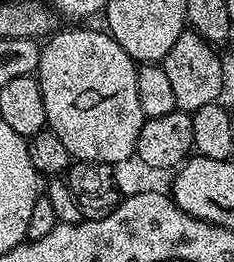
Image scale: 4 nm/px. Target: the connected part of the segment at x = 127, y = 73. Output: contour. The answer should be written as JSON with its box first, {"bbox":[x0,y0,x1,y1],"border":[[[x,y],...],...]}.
{"bbox":[36,29,144,164],"border":[[[101,29],[99,30],[100,31],[66,30],[63,34],[58,34],[59,32],[51,33],[49,37],[45,39],[44,45],[41,47],[42,55],[38,61],[36,77],[40,84],[40,92],[44,96],[46,125],[53,134],[60,136],[60,140],[64,143],[64,148],[68,148],[71,159],[84,162],[117,164],[116,162],[122,162],[125,158],[133,159],[135,157],[134,149],[136,148],[136,140],[140,136],[140,128],[144,121],[142,109],[140,108],[140,96],[136,96],[136,76],[138,75],[138,66],[134,59],[128,56],[128,52],[124,52],[124,48],[120,48],[120,44],[115,38],[110,37],[109,33],[103,32]]]}

